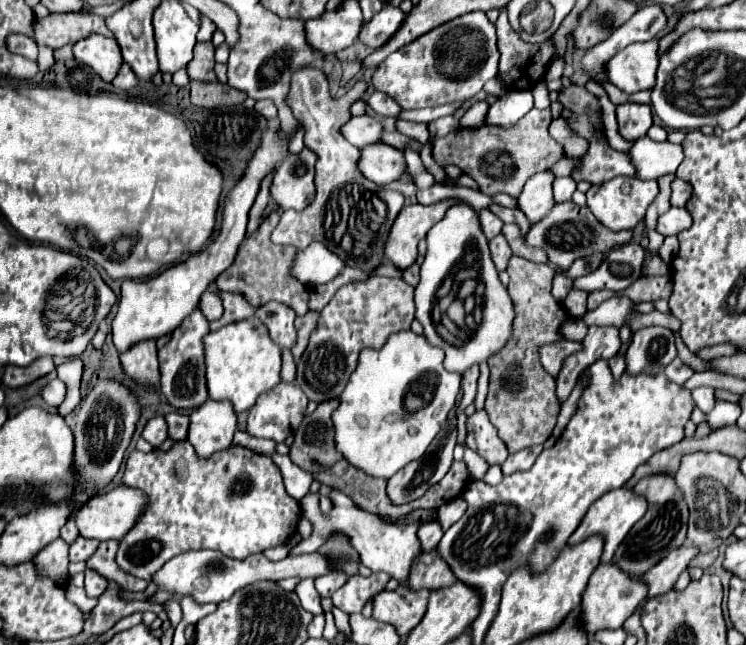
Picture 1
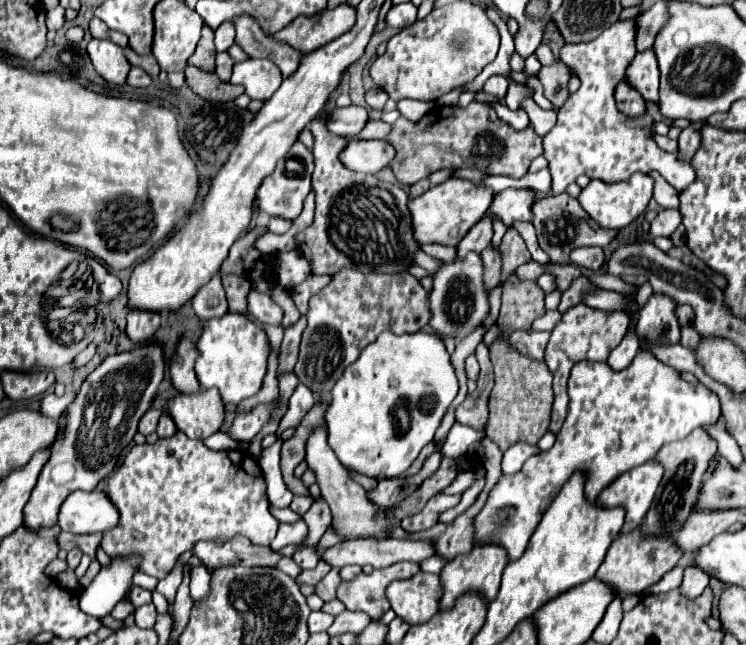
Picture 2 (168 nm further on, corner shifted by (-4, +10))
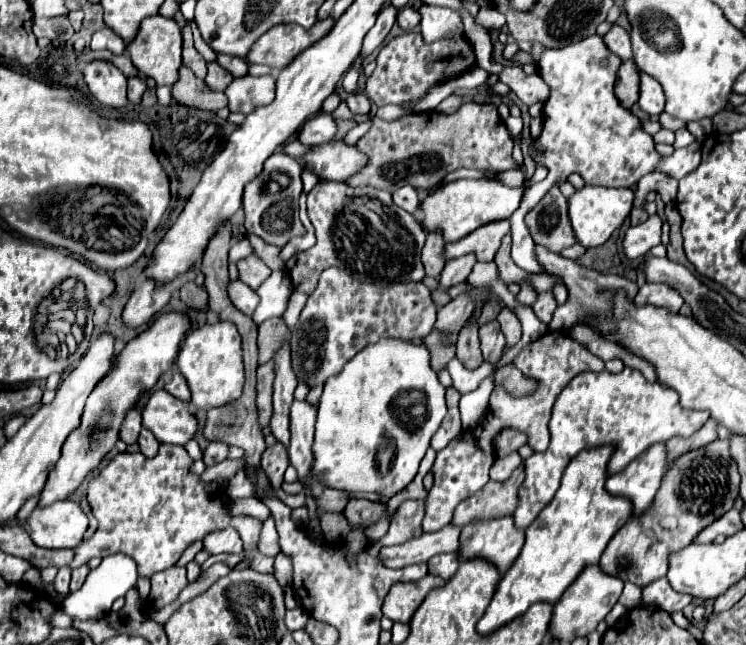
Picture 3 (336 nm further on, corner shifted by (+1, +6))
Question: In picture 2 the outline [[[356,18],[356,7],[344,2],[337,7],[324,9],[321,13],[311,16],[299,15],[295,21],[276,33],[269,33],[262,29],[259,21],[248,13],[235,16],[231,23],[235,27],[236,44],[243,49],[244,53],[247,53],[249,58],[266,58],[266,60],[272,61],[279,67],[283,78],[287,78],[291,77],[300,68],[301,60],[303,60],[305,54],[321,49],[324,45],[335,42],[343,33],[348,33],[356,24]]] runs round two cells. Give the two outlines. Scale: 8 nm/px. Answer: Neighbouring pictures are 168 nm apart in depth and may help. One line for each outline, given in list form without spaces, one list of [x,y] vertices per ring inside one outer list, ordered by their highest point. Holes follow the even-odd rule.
[[[344,2],[311,16],[299,15],[295,21],[273,33],[273,37],[288,42],[301,53],[312,53],[348,33],[356,24],[356,18],[356,7]]]
[[[242,13],[232,22],[235,27],[235,42],[249,58],[272,61],[282,72],[283,78],[291,77],[300,68],[305,53],[294,49],[288,42],[277,41],[273,33],[262,29],[253,15]]]

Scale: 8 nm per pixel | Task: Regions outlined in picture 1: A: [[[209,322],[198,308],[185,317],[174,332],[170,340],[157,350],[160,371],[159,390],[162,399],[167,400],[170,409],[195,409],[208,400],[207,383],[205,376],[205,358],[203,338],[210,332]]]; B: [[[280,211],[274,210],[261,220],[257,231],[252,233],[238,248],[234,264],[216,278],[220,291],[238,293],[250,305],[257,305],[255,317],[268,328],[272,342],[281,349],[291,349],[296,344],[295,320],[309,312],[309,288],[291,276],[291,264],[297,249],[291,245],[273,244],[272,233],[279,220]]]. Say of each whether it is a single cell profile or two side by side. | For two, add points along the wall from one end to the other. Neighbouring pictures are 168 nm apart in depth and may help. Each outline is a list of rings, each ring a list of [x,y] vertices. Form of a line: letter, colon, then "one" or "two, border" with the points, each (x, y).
A: one
B: two, border (257, 305), (272, 299), (278, 300), (289, 306), (297, 316)

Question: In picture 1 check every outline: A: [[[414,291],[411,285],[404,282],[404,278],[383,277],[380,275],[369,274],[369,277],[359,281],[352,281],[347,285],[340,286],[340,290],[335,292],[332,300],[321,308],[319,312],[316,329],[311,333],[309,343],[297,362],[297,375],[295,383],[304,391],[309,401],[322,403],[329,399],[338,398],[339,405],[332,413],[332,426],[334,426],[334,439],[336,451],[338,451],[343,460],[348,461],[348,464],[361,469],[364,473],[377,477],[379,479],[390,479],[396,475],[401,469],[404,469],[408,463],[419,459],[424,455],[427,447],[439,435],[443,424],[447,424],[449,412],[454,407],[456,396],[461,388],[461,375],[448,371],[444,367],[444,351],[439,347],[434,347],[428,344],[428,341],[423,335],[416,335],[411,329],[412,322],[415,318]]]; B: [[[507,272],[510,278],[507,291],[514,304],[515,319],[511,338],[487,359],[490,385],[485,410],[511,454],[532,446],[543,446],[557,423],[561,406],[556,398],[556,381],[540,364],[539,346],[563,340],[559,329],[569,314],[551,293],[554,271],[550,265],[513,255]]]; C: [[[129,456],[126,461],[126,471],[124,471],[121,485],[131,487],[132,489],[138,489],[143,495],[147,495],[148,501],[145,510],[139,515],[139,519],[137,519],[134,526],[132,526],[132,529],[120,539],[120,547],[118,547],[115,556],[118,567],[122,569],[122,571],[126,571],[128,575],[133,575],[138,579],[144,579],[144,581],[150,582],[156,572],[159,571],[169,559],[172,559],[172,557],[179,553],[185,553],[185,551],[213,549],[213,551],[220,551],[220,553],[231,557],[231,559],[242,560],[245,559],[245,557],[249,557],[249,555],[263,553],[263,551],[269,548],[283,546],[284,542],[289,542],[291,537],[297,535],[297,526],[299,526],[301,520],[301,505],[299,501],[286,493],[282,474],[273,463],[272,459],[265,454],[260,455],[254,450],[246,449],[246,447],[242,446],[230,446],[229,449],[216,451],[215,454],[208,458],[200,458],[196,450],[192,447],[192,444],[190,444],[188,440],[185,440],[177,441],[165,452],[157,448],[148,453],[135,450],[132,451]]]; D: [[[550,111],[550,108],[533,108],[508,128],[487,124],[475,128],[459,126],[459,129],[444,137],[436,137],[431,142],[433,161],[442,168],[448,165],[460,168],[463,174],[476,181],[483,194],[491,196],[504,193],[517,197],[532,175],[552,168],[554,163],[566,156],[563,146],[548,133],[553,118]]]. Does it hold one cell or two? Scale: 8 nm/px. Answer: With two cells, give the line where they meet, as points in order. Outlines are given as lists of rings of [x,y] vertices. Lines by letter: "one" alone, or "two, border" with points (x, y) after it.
A: two, border (409, 330), (394, 332), (378, 349), (366, 347), (358, 355), (345, 387), (336, 397)
B: one
C: one
D: one

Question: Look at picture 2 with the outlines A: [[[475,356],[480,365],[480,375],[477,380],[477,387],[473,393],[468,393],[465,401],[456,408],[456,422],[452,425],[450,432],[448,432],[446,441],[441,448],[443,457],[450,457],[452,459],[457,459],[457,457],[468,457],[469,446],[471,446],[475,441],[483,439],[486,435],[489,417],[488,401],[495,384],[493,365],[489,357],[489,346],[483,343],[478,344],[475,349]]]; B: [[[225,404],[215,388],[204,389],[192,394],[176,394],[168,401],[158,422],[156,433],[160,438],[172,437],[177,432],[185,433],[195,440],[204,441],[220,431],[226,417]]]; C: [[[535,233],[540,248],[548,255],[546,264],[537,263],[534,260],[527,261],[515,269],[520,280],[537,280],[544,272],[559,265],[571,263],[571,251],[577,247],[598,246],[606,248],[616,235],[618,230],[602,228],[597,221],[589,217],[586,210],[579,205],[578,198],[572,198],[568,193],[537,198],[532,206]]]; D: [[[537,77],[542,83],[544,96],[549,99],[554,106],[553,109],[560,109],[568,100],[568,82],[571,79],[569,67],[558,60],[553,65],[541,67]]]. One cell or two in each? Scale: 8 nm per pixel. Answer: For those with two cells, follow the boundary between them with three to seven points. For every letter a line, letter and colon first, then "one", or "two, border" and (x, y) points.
A: two, border (456, 422), (462, 422), (471, 426), (483, 436)
B: two, border (166, 410), (175, 422), (175, 427), (178, 431)
C: one
D: one

